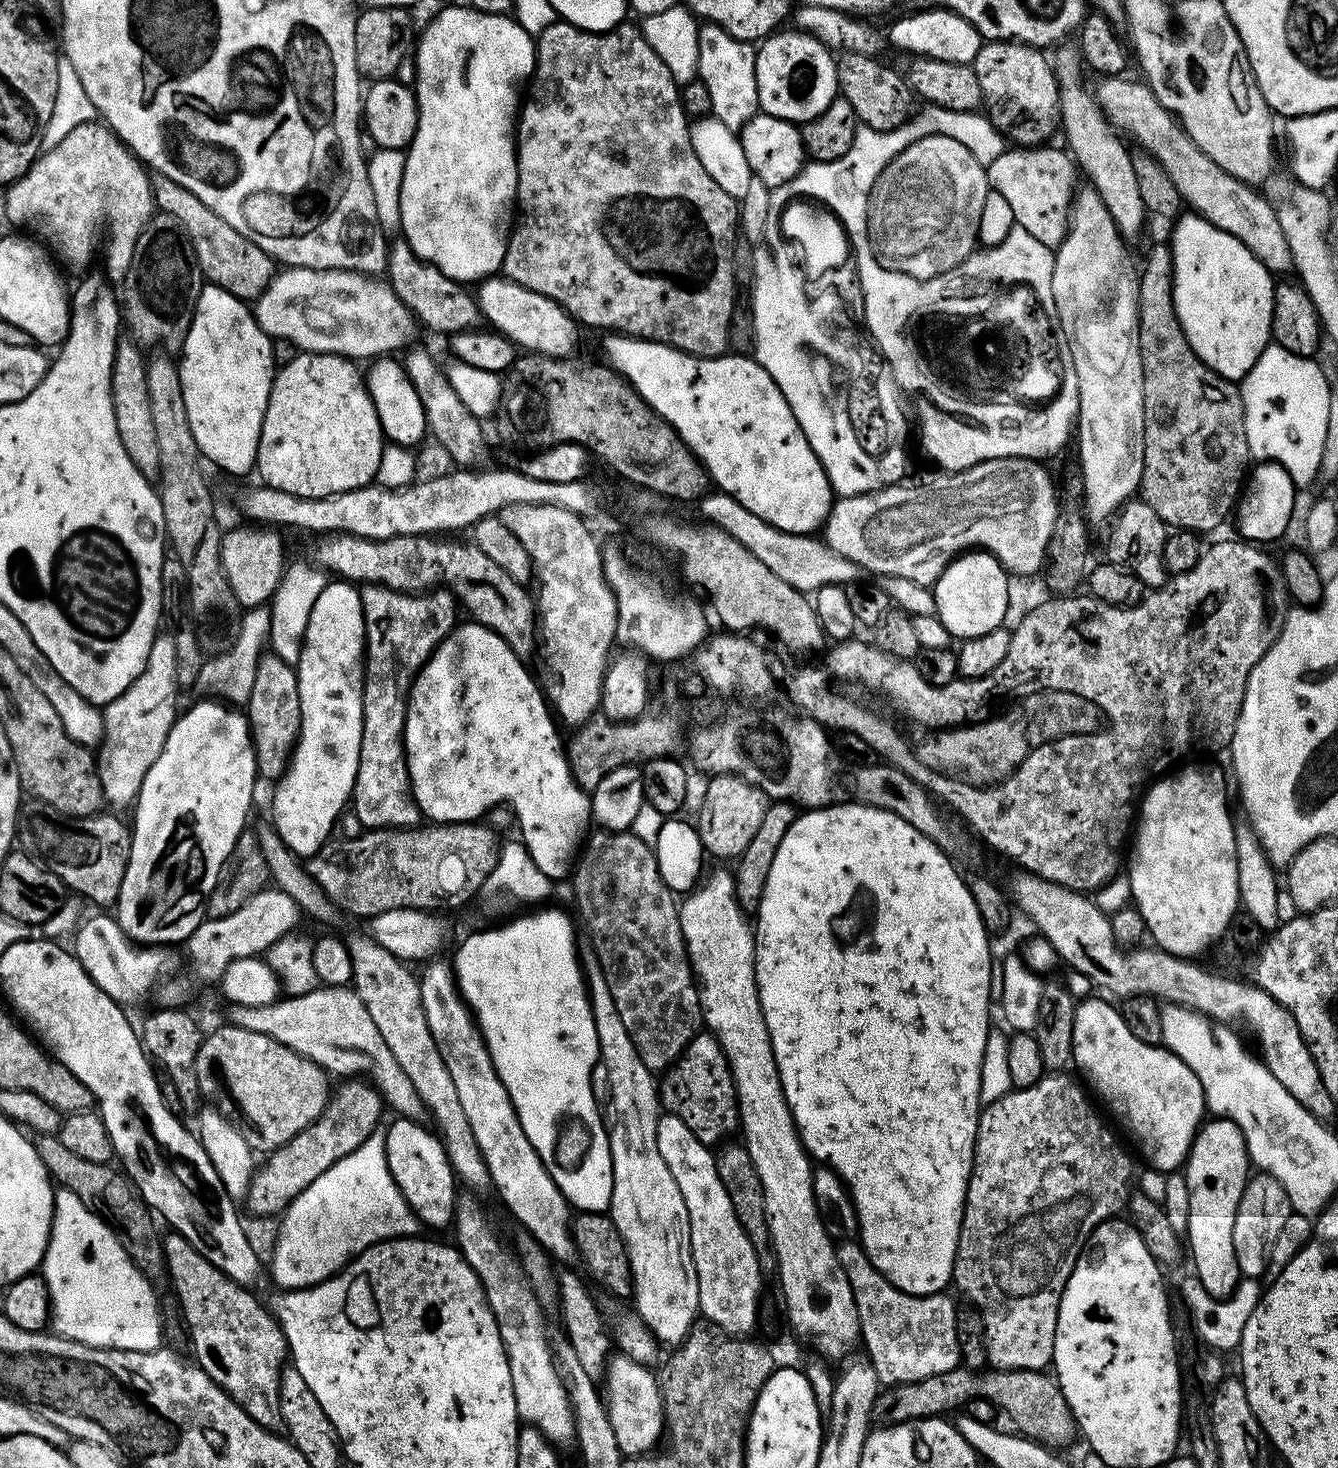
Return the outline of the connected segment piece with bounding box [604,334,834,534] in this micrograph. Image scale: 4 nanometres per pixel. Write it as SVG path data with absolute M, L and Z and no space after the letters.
M612 334L609 335L609 337L609 340L604 344L605 350L608 351L609 361L607 360L607 363L611 365L615 371L619 372L620 375L635 388L638 395L680 435L680 439L683 440L685 446L695 454L700 460L700 463L703 464L704 469L708 471L711 483L715 485L719 491L729 492L739 504L746 506L746 510L750 510L750 514L758 514L758 518L762 518L767 524L772 524L775 528L783 532L812 534L823 525L834 503L832 484L828 481L829 473L826 471L825 464L814 454L814 450L810 446L810 442L806 438L802 426L798 426L798 418L794 418L794 410L790 410L790 406L786 402L782 390L778 390L774 378L770 378L770 374L755 358L751 355L732 356L733 354L725 354L711 358L689 356L686 352L679 352L679 350L672 347L671 344L655 344L653 340L642 340L623 334Z

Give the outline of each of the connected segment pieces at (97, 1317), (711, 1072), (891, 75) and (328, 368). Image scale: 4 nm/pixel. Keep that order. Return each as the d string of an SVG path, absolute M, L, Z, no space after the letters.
M57 1187L55 1194L52 1229L42 1261L42 1277L48 1287L51 1331L57 1336L95 1348L153 1352L161 1347L160 1312L156 1309L156 1296L152 1293L153 1281L136 1269L111 1228L84 1205L78 1194L62 1187Z
M701 1030L696 1033L675 1064L663 1073L658 1091L663 1111L682 1118L698 1142L716 1146L725 1139L723 1136L727 1132L737 1131L740 1111L736 1105L734 1078L722 1046L711 1032Z
M844 52L836 62L836 87L839 95L854 106L857 121L863 127L873 128L879 132L894 130L894 126L902 126L914 111L914 93L904 81L903 75L883 64L883 59L866 54Z
M300 352L273 375L255 471L269 488L321 500L371 485L386 447L365 377L347 356Z

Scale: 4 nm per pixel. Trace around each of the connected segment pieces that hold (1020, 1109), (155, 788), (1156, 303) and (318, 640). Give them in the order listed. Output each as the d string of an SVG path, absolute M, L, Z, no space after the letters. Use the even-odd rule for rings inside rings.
M1045 1074L1041 1080L1034 1082L1034 1086L1017 1088L1008 1092L998 1102L983 1105L979 1115L980 1121L976 1127L976 1145L974 1146L974 1158L972 1159L972 1173L968 1179L968 1189L966 1190L966 1202L964 1203L964 1213L962 1214L962 1226L958 1234L958 1246L956 1247L956 1257L952 1267L952 1284L957 1288L978 1311L984 1312L984 1352L988 1355L988 1360L993 1369L999 1370L1044 1370L1052 1363L1054 1354L1054 1334L1058 1326L1058 1306L1060 1305L1060 1296L1064 1293L1066 1282L1078 1262L1084 1245L1088 1243L1092 1231L1103 1224L1106 1220L1119 1217L1125 1211L1129 1195L1134 1188L1134 1176L1132 1180L1132 1160L1128 1157L1128 1152L1122 1145L1116 1141L1116 1136L1100 1121L1098 1113L1092 1109L1092 1104L1088 1101L1089 1093L1079 1088L1074 1081L1068 1077L1068 1074ZM1086 1192L1092 1196L1092 1200L1076 1200L1066 1210L1076 1210L1070 1212L1070 1216L1046 1216L1046 1228L1038 1226L1008 1226L1010 1220L1018 1216L1018 1212L1026 1212L1032 1208L1040 1208L1046 1204L1046 1210L1052 1208L1054 1198L1062 1196L1074 1196ZM1002 1232L1002 1242L996 1242L996 1238Z
M200 698L200 701L193 708L188 708L185 712L183 709L177 715L176 720L172 724L170 734L162 746L162 754L158 754L154 766L150 766L150 770L146 770L146 778L140 787L140 794L134 801L136 817L130 820L132 845L128 855L126 874L122 878L120 896L116 899L114 905L116 921L119 922L120 929L128 935L129 940L140 946L183 945L192 937L194 930L198 930L198 926L205 923L208 896L212 893L214 886L218 882L220 871L230 854L230 850L234 850L234 842L238 842L240 833L245 831L247 824L244 823L247 822L248 811L252 808L252 791L255 790L256 784L258 785L256 755L252 749L252 736L248 732L248 718L243 711L237 710L235 707L229 706L227 703L221 702L216 698Z
M1167 243L1156 244L1148 252L1148 257L1144 260L1144 268L1139 269L1138 272L1140 278L1140 289L1138 290L1138 346L1140 347L1140 357L1142 358L1142 382L1144 383L1144 461L1142 462L1142 474L1140 475L1140 486L1138 489L1138 496L1143 503L1150 506L1150 510L1154 510L1154 514L1163 516L1165 518L1171 518L1171 516L1196 516L1196 526L1194 526L1197 533L1212 532L1228 515L1233 515L1234 509L1237 507L1238 501L1242 495L1242 489L1246 484L1246 473L1250 468L1250 455L1248 452L1247 438L1246 438L1246 426L1244 425L1244 406L1243 406L1243 394L1241 389L1237 387L1233 381L1227 380L1225 376L1218 375L1214 370L1210 370L1210 366L1206 366L1202 362L1202 358L1198 358L1198 354L1194 354L1194 350L1190 346L1190 342L1186 338L1186 334L1182 330L1182 326L1178 322L1178 314L1174 310L1174 294L1172 293L1172 250Z
M325 583L318 602L310 610L310 622L306 626L304 646L295 665L298 678L298 702L300 703L300 737L292 751L288 770L275 781L276 793L272 796L270 823L282 842L297 858L313 856L322 845L329 843L333 827L338 824L340 814L349 807L358 774L358 758L362 742L361 689L352 679L357 679L358 670L364 667L364 611L359 591L351 583Z

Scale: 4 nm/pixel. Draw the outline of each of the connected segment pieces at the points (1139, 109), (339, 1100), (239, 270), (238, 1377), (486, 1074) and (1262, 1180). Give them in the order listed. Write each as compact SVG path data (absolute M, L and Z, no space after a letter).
M1123 75L1109 76L1101 79L1099 81L1101 84L1094 88L1096 103L1104 111L1109 124L1129 141L1137 140L1141 144L1139 147L1165 168L1166 174L1177 187L1183 203L1193 213L1218 226L1218 230L1238 238L1238 242L1249 248L1268 267L1269 272L1291 273L1293 262L1290 246L1287 245L1286 235L1279 226L1276 211L1267 196L1257 191L1253 185L1243 184L1241 180L1234 178L1234 174L1222 170L1218 162L1211 160L1184 133L1172 113L1161 106L1147 83L1139 79L1138 81L1124 79Z
M348 1078L328 1097L324 1112L306 1130L302 1130L290 1143L277 1148L267 1157L264 1165L257 1167L248 1187L246 1205L256 1216L272 1216L283 1213L292 1200L314 1182L334 1162L346 1158L358 1146L369 1143L372 1132L381 1123L380 1111L386 1105L377 1089L367 1079Z
M153 175L152 192L156 195L159 211L169 212L182 226L198 258L205 281L211 287L226 290L245 302L254 302L263 294L278 271L277 261L268 256L266 250L259 248L250 238L238 234L230 222L222 222L222 218L218 218L218 214L214 214L214 210L210 210L202 198L190 194L190 190L170 177Z
M169 1231L163 1237L164 1242L164 1266L166 1276L172 1279L172 1288L176 1291L176 1300L180 1303L180 1312L184 1315L184 1324L188 1327L188 1340L192 1343L194 1362L207 1374L212 1381L254 1422L258 1422L266 1429L276 1430L281 1427L280 1418L280 1374L282 1363L287 1361L290 1353L284 1332L280 1329L280 1323L267 1307L260 1305L258 1297L245 1285L234 1282L218 1266L214 1266L186 1238L178 1233Z
M438 959L425 963L424 973L421 971L418 976L422 1010L426 1014L426 1026L430 1026L430 1034L438 1046L438 1054L442 1054L446 1070L450 1070L450 1078L454 1078L462 1110L466 1110L466 1122L470 1122L470 1130L474 1130L478 1150L482 1150L482 1158L488 1167L492 1188L512 1211L513 1218L533 1236L529 1237L545 1253L560 1260L575 1261L576 1245L572 1243L568 1216L570 1205L554 1178L550 1178L534 1146L530 1146L530 1138L526 1138L522 1122L518 1122L518 1114L506 1094L506 1086L502 1086L494 1070L480 1025L460 995L453 965L443 964Z
M1256 1174L1249 1179L1234 1214L1234 1258L1238 1258L1241 1277L1263 1277L1271 1247L1277 1241L1287 1216L1292 1212L1286 1190L1272 1176Z

